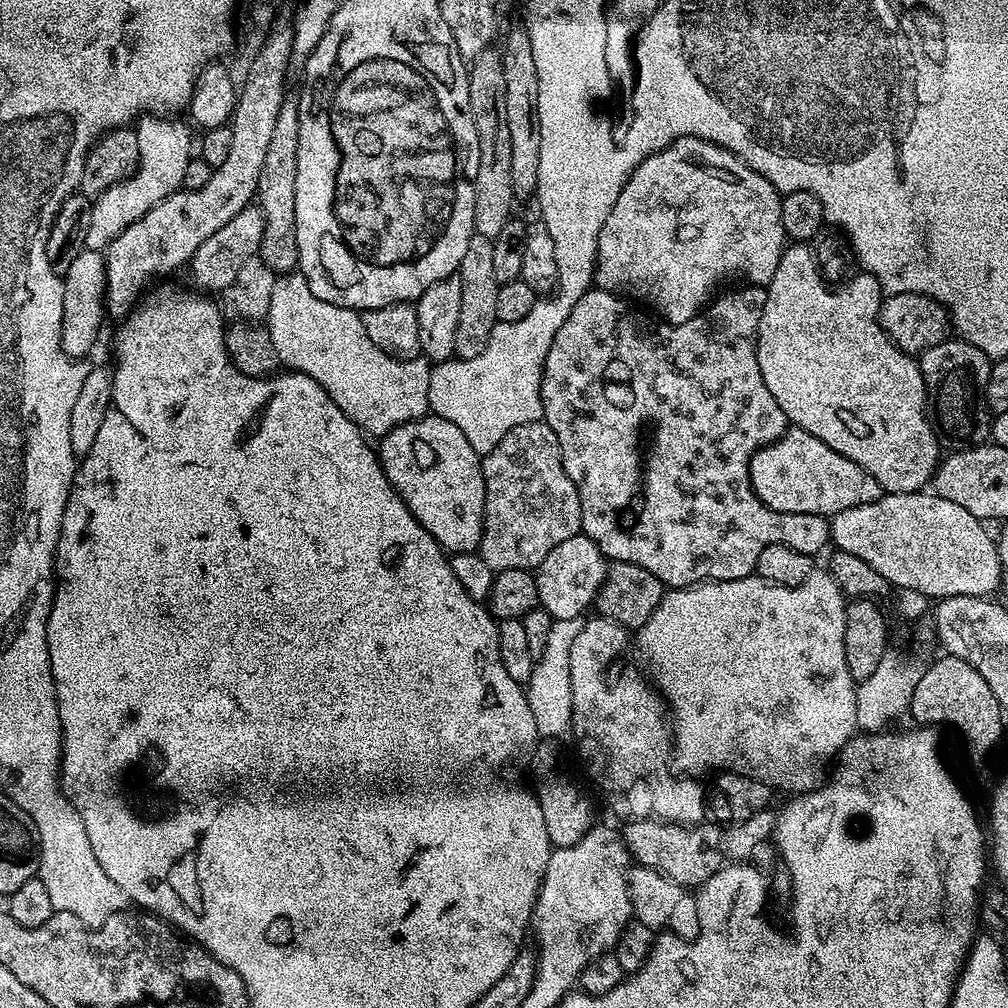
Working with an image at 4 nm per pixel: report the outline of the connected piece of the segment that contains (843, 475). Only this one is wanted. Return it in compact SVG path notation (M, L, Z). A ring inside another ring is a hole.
M795 426L789 427L774 443L759 448L748 469L756 497L770 510L779 512L831 518L842 510L874 502L882 495L879 482L862 470L858 462L838 454L838 450L830 450L826 442Z

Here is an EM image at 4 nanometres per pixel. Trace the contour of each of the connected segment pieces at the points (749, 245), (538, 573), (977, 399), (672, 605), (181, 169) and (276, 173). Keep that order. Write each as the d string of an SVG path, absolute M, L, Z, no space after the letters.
M683 136L678 138L670 146L666 146L662 150L658 150L654 154L650 154L650 158L646 158L639 164L630 174L628 181L622 186L622 190L618 194L618 202L614 202L614 210L610 210L610 214L606 214L606 222L602 222L602 230L598 234L598 250L596 251L596 275L594 277L595 283L603 288L605 292L614 292L621 298L627 298L629 301L637 302L641 300L644 304L649 304L653 308L657 317L663 318L669 324L684 324L690 318L694 318L700 311L717 295L719 284L724 284L727 280L740 280L736 282L747 282L752 286L766 286L774 278L774 270L778 270L778 262L782 258L786 247L786 237L784 234L784 227L782 226L782 206L780 205L781 193L776 191L774 185L766 182L766 178L762 174L758 174L754 170L750 170L750 166L746 166L740 159L734 155L733 152L727 152L725 148L720 148L717 144L706 142L697 136Z
M581 534L566 538L566 542L558 542L558 546L554 546L554 550L550 550L534 570L539 607L545 608L553 621L580 620L585 615L583 612L595 605L608 565L604 553L589 536Z
M949 338L919 353L920 373L928 395L928 414L939 439L953 440L956 446L983 444L992 435L993 413L988 408L986 382L990 382L993 361L970 342Z
M814 570L806 582L793 588L771 584L755 574L737 580L709 580L693 584L691 588L665 591L662 602L650 614L647 622L635 633L634 644L640 647L640 656L648 663L647 675L657 692L670 705L670 731L675 755L680 755L681 773L692 778L711 777L713 774L733 772L746 778L754 778L777 793L803 794L812 792L829 779L832 761L840 755L842 742L857 735L856 686L846 662L843 634L846 629L844 617L846 597L834 582L831 572Z
M144 114L139 117L134 128L138 142L138 154L140 155L139 165L132 175L127 176L124 180L119 180L118 183L110 186L91 201L90 226L86 229L83 245L85 249L107 249L110 241L116 238L126 226L138 222L138 218L142 218L151 208L158 206L158 202L162 202L170 194L179 192L184 188L182 178L186 175L186 166L190 159L188 151L191 148L193 151L194 148L194 136L192 140L187 126L182 121L172 119L176 118L169 118L164 114Z
M286 98L282 102L282 110L278 110L278 119L274 122L270 147L266 150L262 174L258 174L256 187L255 199L264 215L264 229L258 255L260 260L266 262L266 266L270 266L270 270L277 274L297 271L300 262L294 218L294 182L298 168L298 126L301 111L295 99Z

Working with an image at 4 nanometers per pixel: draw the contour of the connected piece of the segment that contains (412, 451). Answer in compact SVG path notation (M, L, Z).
M435 414L406 422L382 437L378 444L378 455L386 478L404 499L410 514L414 514L416 521L439 542L445 553L475 552L479 549L486 506L482 456L474 450L474 446L470 446L470 442L466 442L466 434L462 434L454 422L446 422L446 418Z

